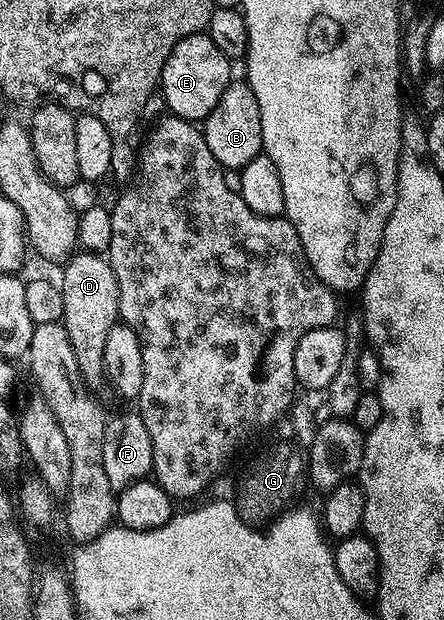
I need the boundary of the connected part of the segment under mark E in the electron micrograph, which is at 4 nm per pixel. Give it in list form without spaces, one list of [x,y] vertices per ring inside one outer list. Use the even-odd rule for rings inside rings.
[[[199,33],[184,37],[168,53],[168,61],[164,61],[162,82],[160,84],[160,99],[166,102],[165,110],[181,119],[204,121],[212,109],[216,109],[216,101],[224,93],[224,89],[232,82],[230,75],[232,61],[216,49],[216,44],[209,35]]]

